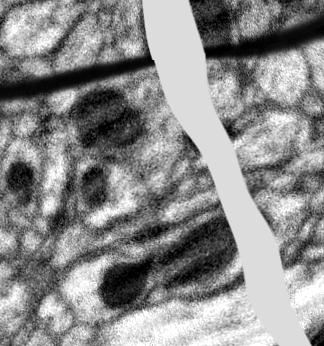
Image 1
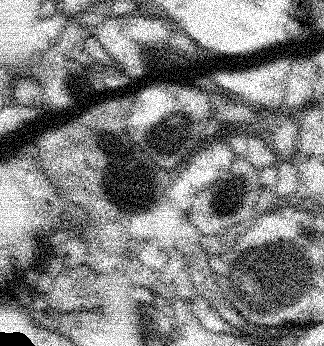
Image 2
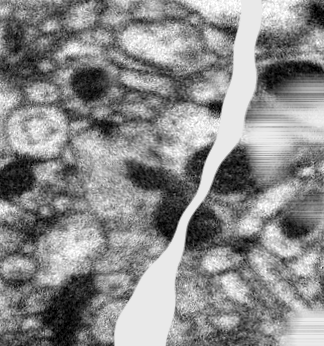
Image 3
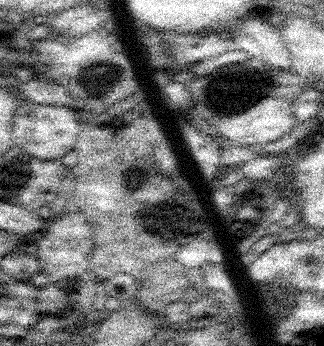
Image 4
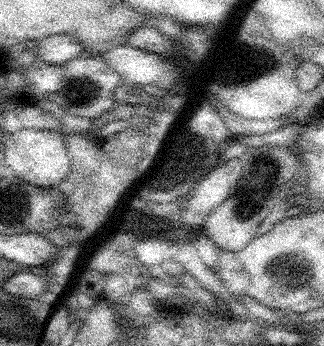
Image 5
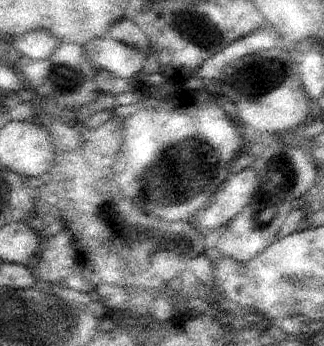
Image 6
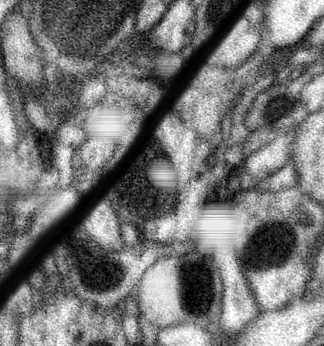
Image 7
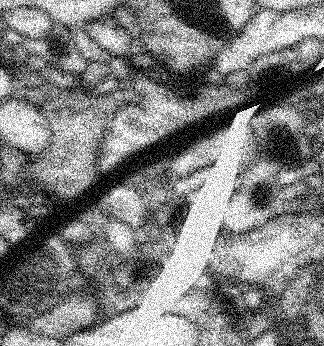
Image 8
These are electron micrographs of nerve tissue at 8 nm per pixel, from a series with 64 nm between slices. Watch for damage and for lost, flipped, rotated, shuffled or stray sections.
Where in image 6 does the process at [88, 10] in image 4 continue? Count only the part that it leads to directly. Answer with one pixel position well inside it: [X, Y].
[39, 45]

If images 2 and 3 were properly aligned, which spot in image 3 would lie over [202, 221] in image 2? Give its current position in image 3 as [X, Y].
[279, 244]

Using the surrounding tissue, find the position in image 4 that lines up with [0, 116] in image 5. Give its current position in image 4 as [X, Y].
[10, 90]

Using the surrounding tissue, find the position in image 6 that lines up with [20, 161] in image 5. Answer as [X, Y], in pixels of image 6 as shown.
[7, 153]

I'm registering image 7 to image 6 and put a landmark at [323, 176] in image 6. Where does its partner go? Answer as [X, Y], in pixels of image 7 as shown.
[83, 310]

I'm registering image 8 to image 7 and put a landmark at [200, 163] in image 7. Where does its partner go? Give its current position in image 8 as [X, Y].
[149, 111]

